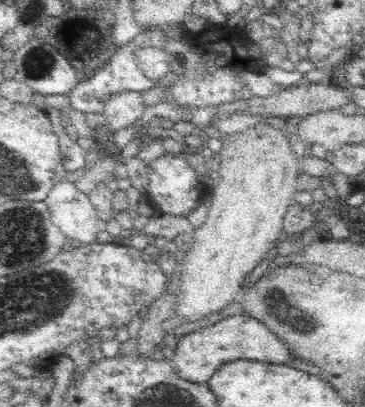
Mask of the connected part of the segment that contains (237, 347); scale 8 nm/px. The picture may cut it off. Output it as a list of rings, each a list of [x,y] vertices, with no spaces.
[[[242,314],[225,317],[214,325],[198,330],[187,329],[182,332],[171,363],[183,380],[199,385],[207,384],[221,367],[237,360],[289,364],[293,358],[295,356],[289,352],[289,348],[279,338],[275,338],[261,321]]]

